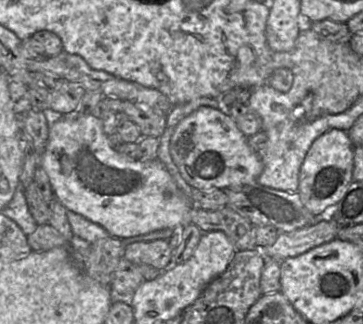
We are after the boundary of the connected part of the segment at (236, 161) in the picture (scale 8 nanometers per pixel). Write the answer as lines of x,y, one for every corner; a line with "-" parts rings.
200,107
182,119
174,129
170,140
170,153
184,180
196,190
227,189
257,182
263,171
263,162
253,151
248,138
237,127
227,110

